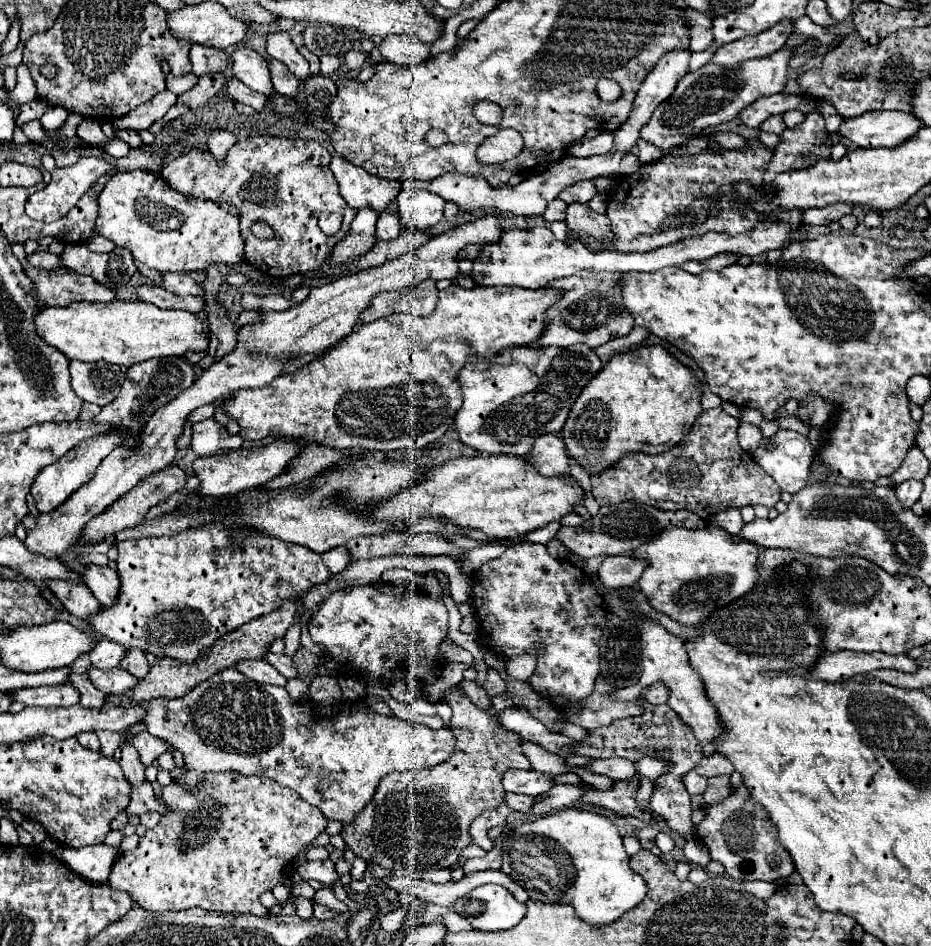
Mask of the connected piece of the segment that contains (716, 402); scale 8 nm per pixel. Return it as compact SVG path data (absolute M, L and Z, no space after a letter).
M707 388L703 390L703 394L701 394L701 406L703 406L703 410L711 410L711 408L717 408L717 406L721 406L721 398L719 396L715 396L713 392L709 392Z

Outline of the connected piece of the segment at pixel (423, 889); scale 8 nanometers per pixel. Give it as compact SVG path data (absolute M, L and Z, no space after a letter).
M485 870L485 872L475 872L475 874L467 874L463 880L459 882L445 882L445 884L431 884L431 882L423 882L423 880L413 880L413 878L397 878L397 876L383 876L381 882L397 892L407 892L413 894L415 898L421 900L429 900L431 904L437 906L453 906L455 900L459 900L463 894L471 892L473 888L481 886L481 884L501 884L505 886L519 902L527 902L527 890L521 888L517 882L513 882L507 874L503 874L501 870Z

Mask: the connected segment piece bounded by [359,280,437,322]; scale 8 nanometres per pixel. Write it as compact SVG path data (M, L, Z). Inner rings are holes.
M425 280L419 286L403 292L383 292L375 296L371 306L359 316L359 322L373 322L393 312L411 312L427 316L433 312L435 304L437 304L435 280Z

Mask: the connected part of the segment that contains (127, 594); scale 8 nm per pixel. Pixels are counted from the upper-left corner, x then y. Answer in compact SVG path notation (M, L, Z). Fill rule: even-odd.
M215 521L173 536L147 536L121 542L117 546L117 574L121 580L117 604L111 608L101 608L95 616L89 616L87 622L101 636L127 648L139 648L145 654L175 658L183 664L195 664L201 660L203 650L211 648L221 636L237 630L249 620L277 610L285 598L297 596L301 590L329 580L331 574L321 562L321 556L309 548L287 544L283 540L275 540L273 536L263 536L263 532L251 530L245 530L243 543L232 542L229 532L232 527L239 528L239 525Z

